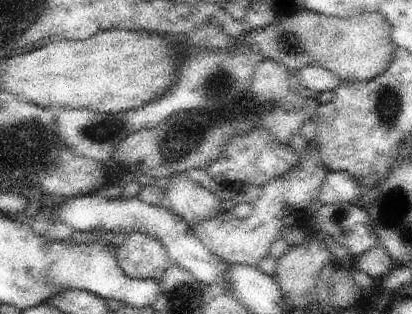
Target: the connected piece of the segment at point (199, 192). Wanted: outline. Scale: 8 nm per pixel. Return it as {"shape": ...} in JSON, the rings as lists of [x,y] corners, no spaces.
{"shape":[[[175,173],[165,179],[165,204],[187,223],[205,222],[227,212],[213,192],[191,180],[186,173]]]}

